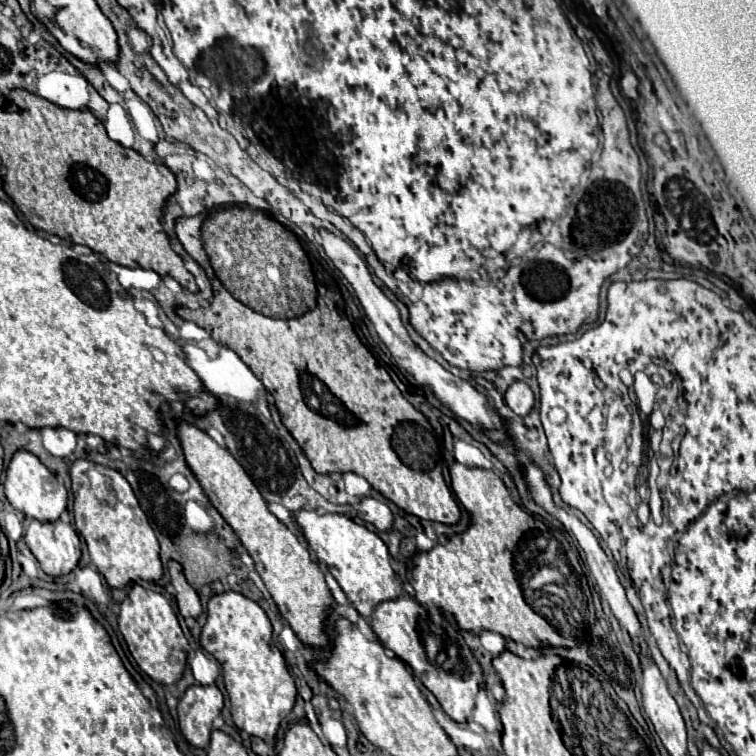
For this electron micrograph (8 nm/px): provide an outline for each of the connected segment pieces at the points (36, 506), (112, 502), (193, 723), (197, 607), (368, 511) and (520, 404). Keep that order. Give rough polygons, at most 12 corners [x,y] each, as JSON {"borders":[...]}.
{"borders":[[[30,451],[6,471],[6,497],[28,519],[56,521],[68,493]],[[72,463],[76,531],[108,587],[162,577],[130,483]],[[195,684],[178,703],[182,735],[208,747],[212,721],[224,707],[214,685]],[[168,563],[178,611],[182,617],[198,617],[202,603],[188,585],[182,565]],[[374,497],[360,501],[358,517],[378,531],[394,527],[390,507]],[[514,381],[504,401],[516,415],[524,417],[534,405],[532,389]]]}

